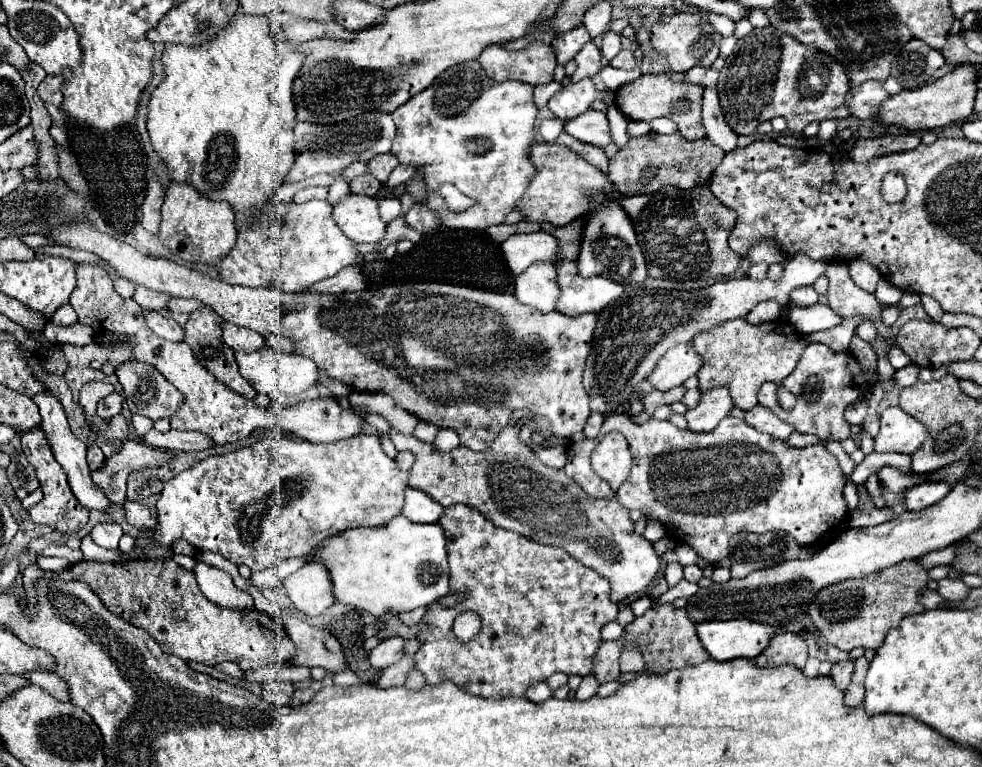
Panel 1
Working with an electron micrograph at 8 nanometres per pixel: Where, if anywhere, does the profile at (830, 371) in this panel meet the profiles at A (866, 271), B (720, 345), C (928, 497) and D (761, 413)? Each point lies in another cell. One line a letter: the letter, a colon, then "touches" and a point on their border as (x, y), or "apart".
A: apart
B: touches (785, 378)
C: apart
D: touches (777, 415)

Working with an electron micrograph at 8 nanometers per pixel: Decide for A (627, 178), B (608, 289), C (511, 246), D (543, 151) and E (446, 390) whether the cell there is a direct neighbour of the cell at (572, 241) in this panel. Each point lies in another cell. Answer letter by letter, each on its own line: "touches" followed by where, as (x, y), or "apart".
A: apart
B: touches (565, 258)
C: touches (553, 237)
D: touches (562, 225)
E: apart

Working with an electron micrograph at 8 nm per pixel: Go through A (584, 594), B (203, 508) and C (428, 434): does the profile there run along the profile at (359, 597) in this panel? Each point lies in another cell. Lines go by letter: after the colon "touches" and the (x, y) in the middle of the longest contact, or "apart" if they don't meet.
A: touches (446, 555)
B: touches (369, 526)
C: apart

